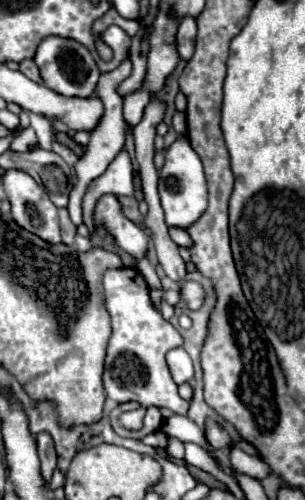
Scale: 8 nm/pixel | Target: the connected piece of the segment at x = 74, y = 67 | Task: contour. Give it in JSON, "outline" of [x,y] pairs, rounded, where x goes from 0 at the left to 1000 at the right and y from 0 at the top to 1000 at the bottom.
{"outline":[[[144,76],[118,100],[111,124],[131,140],[131,152],[144,168],[210,192],[262,192],[289,196],[308,188],[321,156],[328,156],[328,136],[315,132],[302,108],[275,88],[197,88],[197,76]]]}

